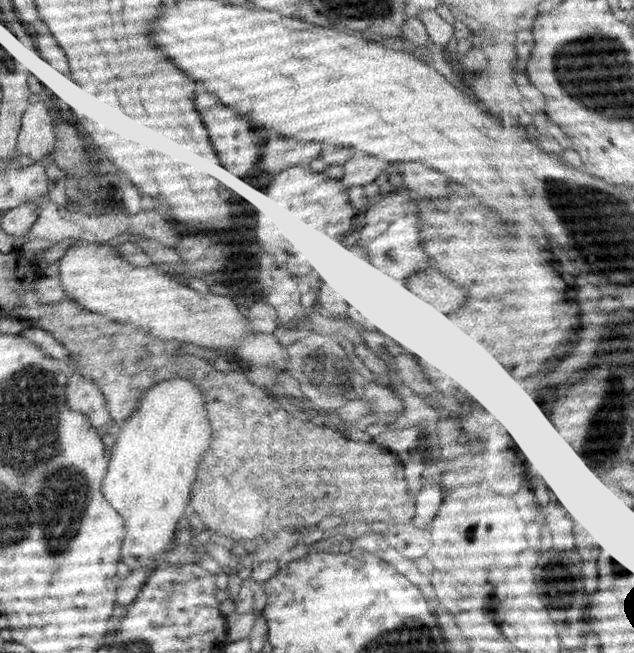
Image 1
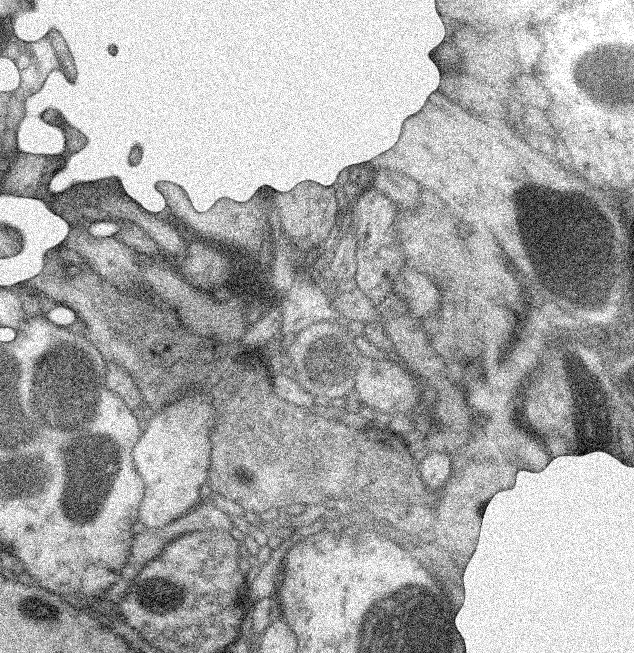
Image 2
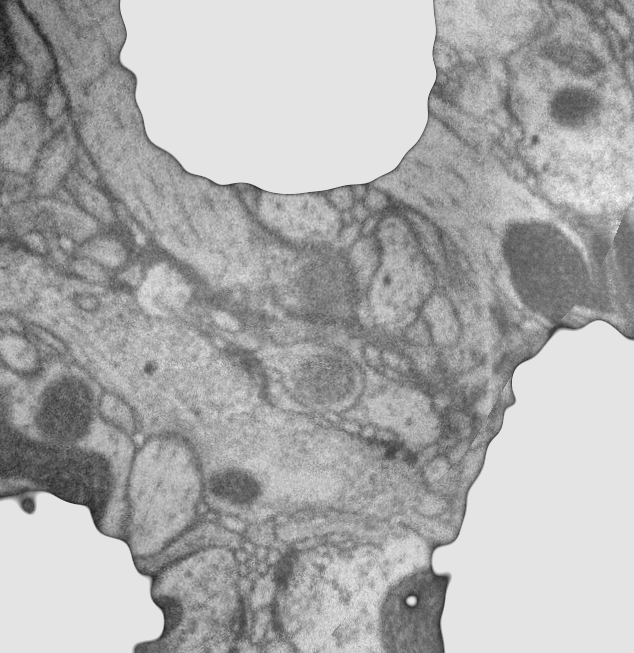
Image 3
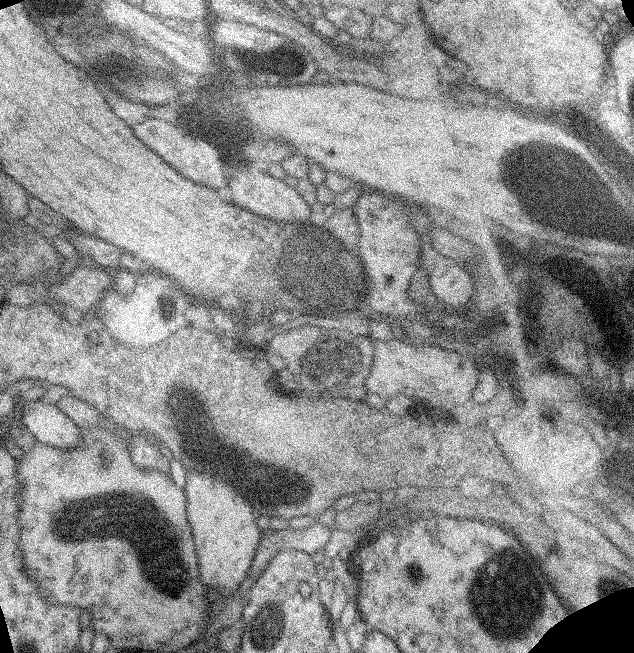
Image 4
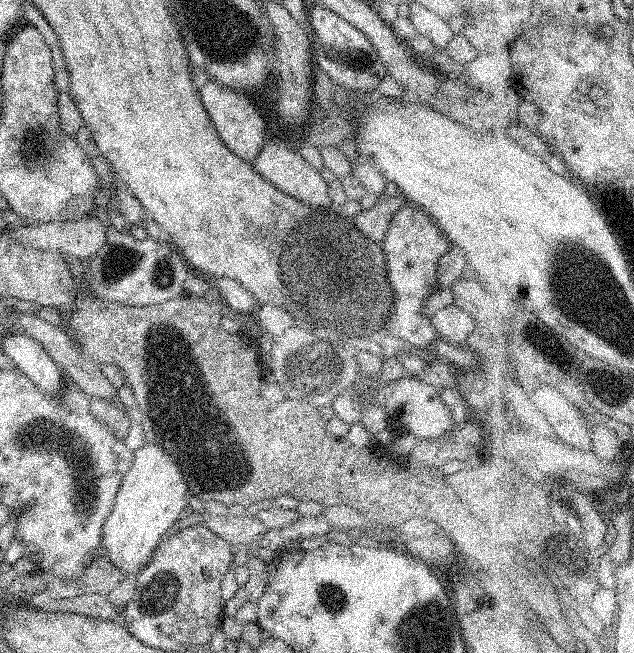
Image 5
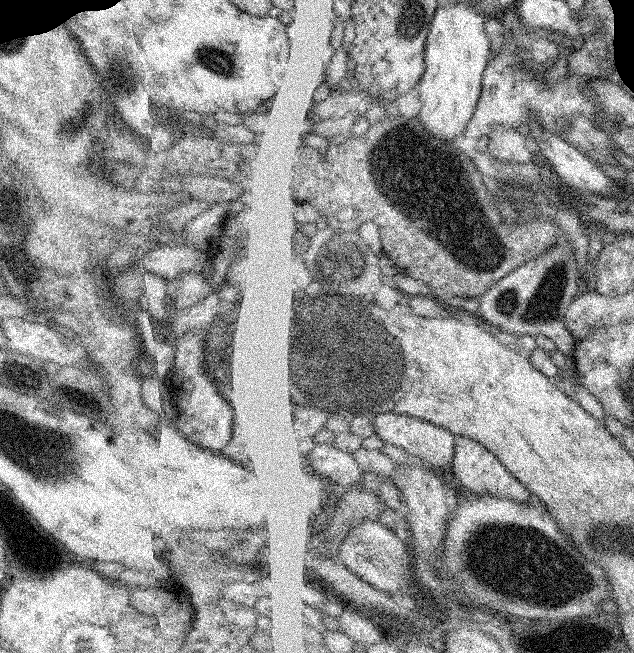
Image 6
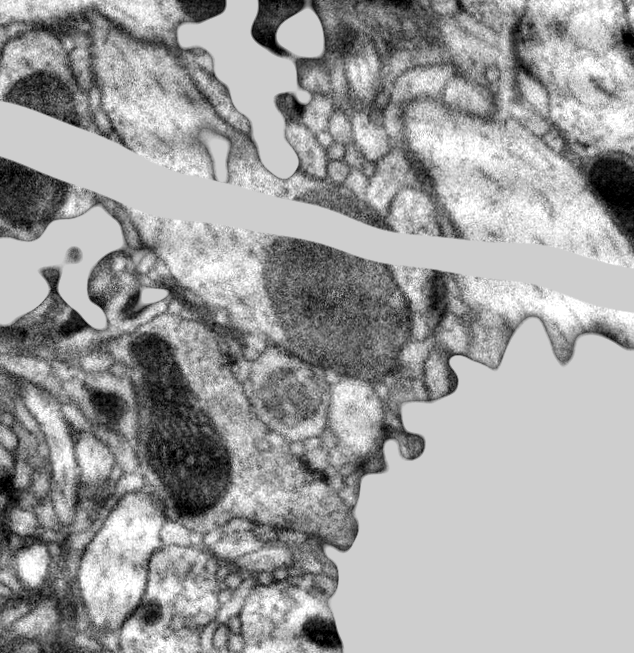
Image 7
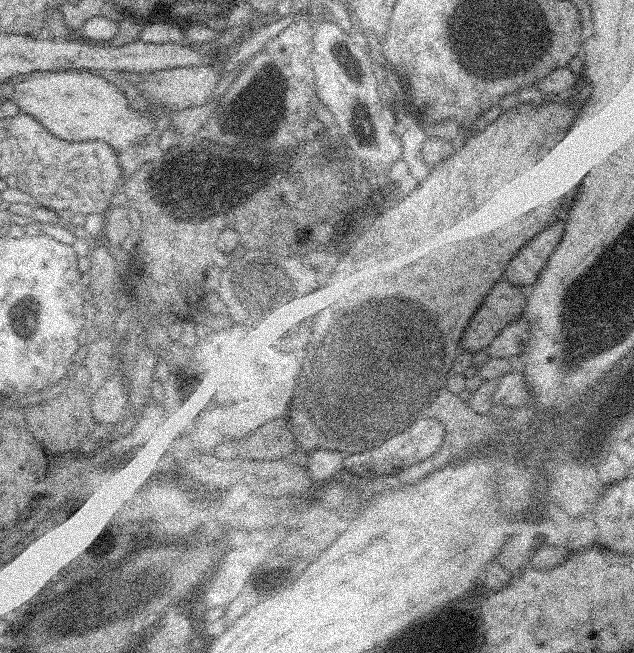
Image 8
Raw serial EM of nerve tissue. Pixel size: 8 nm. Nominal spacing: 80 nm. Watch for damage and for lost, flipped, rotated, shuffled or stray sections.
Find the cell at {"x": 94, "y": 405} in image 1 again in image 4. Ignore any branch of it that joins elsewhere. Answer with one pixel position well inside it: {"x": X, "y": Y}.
{"x": 143, "y": 453}

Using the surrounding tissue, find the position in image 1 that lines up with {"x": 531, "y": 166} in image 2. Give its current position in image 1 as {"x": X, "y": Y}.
{"x": 546, "y": 163}

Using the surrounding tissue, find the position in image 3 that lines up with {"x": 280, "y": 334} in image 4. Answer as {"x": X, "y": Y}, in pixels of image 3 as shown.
{"x": 272, "y": 346}

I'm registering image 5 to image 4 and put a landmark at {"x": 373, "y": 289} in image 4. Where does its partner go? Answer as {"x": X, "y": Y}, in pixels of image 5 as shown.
{"x": 380, "y": 305}

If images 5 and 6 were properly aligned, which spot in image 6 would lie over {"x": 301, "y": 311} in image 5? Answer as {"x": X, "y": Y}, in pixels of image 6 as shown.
{"x": 360, "y": 315}

